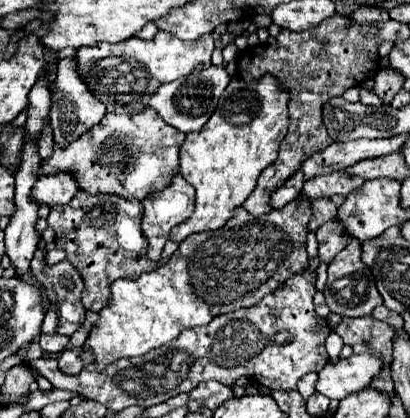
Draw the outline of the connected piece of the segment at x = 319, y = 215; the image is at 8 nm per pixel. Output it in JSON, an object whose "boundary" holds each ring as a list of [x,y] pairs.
{"boundary":[[[329,199],[313,201],[311,209],[313,209],[313,217],[309,221],[309,231],[317,231],[317,227],[321,227],[321,223],[327,223],[337,217],[337,207]]]}

